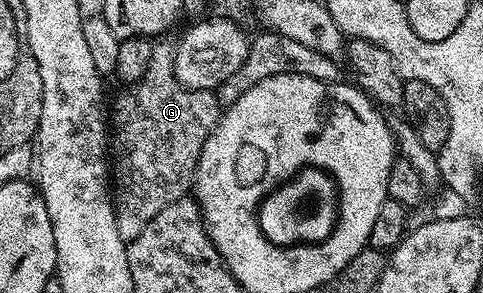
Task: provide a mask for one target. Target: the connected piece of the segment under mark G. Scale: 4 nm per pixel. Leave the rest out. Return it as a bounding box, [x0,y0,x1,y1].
[112,44,220,243]

